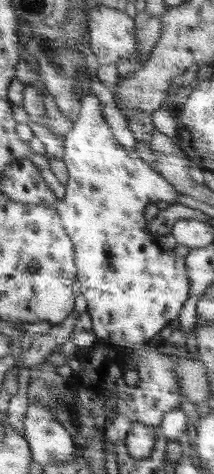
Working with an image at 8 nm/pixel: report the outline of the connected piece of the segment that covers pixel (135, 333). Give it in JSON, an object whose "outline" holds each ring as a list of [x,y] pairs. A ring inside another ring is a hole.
{"outline":[[[94,93],[84,94],[80,98],[80,118],[73,122],[73,127],[70,132],[64,136],[64,159],[67,171],[69,174],[68,182],[65,184],[66,196],[59,200],[55,206],[62,216],[62,223],[66,227],[67,234],[70,236],[72,243],[76,246],[76,267],[79,268],[79,293],[85,298],[87,303],[87,313],[92,317],[92,331],[98,338],[106,340],[108,343],[121,346],[127,350],[133,350],[141,344],[145,344],[146,340],[150,340],[154,334],[163,332],[164,328],[169,325],[174,319],[178,319],[180,310],[184,307],[190,294],[190,282],[188,282],[188,274],[186,274],[186,264],[184,257],[178,256],[173,251],[160,250],[160,246],[156,244],[156,237],[150,234],[146,228],[146,217],[144,216],[145,208],[150,203],[159,203],[167,205],[174,203],[179,191],[167,181],[163,175],[160,175],[154,170],[150,170],[150,166],[144,162],[144,159],[137,152],[126,152],[112,136],[108,124],[102,118],[102,110],[100,110],[100,102]]]}

